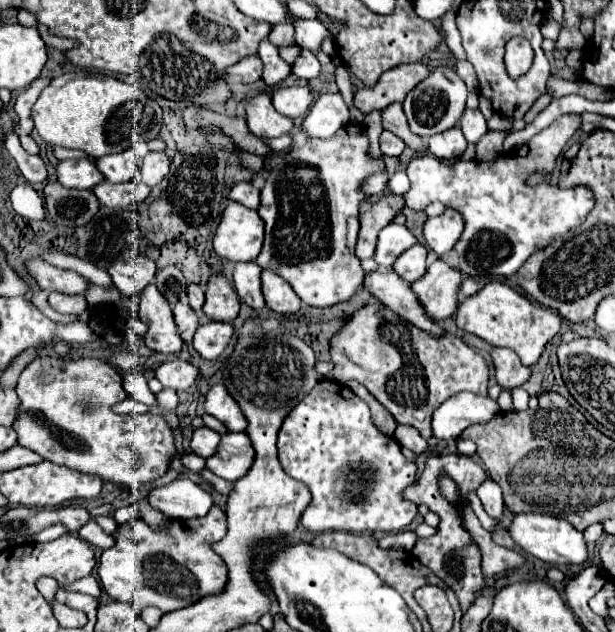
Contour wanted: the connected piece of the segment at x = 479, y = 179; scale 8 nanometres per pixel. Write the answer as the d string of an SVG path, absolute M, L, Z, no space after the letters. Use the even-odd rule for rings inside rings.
M563 114L549 128L535 134L525 146L521 146L519 150L501 154L493 162L459 160L455 164L443 164L437 158L427 156L427 154L417 156L407 166L407 176L411 180L411 188L405 194L405 206L411 210L423 210L423 208L427 208L427 200L439 200L445 206L461 210L461 214L465 218L465 232L455 246L455 250L459 254L459 270L465 276L477 278L483 282L507 278L507 276L515 274L537 248L547 246L555 236L573 230L573 226L579 226L585 220L585 216L589 214L589 210L593 208L595 200L593 200L593 194L589 192L589 188L577 186L571 190L561 190L549 182L551 172L555 168L555 160L559 158L559 154L563 152L563 148L571 140L571 136L579 130L579 126L581 126L581 114ZM533 172L543 172L547 176L547 180L535 188L527 186L525 178L529 178Z

